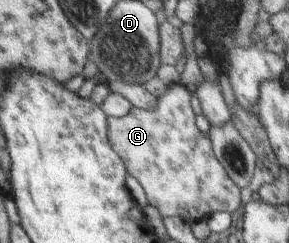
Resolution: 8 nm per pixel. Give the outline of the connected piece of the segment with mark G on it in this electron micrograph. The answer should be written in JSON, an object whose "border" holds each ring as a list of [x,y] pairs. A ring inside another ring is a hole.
{"border":[[[174,84],[171,86],[167,86],[165,89],[165,93],[161,95],[161,97],[157,97],[157,103],[155,103],[155,108],[151,110],[140,109],[132,106],[129,109],[129,112],[121,118],[115,118],[110,116],[108,118],[108,140],[109,145],[112,146],[112,149],[116,151],[116,153],[121,158],[121,161],[125,163],[125,169],[128,169],[129,176],[133,177],[137,183],[143,188],[143,192],[145,192],[145,198],[147,199],[147,204],[151,207],[154,207],[159,211],[159,214],[162,217],[177,217],[179,216],[184,221],[192,222],[192,221],[200,221],[206,219],[209,215],[212,215],[216,212],[227,212],[229,214],[233,213],[241,203],[241,195],[240,189],[235,186],[235,183],[226,175],[226,172],[221,167],[221,163],[215,159],[215,155],[213,155],[213,149],[211,148],[211,141],[209,140],[208,133],[201,133],[199,129],[197,129],[197,125],[195,124],[194,116],[190,105],[191,95],[189,91],[183,85]]]}

